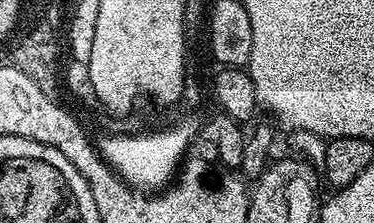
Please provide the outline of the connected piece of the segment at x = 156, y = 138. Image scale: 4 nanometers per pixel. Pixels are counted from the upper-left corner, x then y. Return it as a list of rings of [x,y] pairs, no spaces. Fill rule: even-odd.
[[[182,115],[174,125],[162,131],[142,135],[108,135],[102,142],[97,142],[96,148],[115,173],[129,185],[142,191],[158,191],[171,184],[185,158],[188,145],[197,140],[203,122],[203,116]]]

